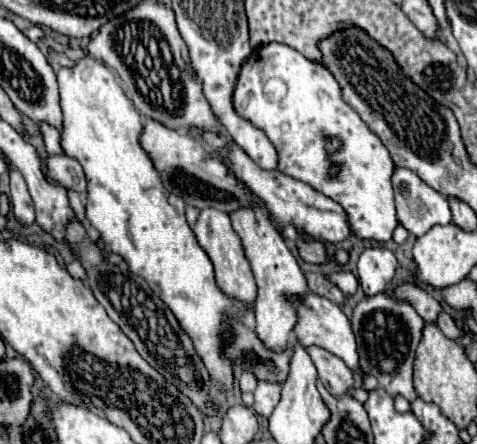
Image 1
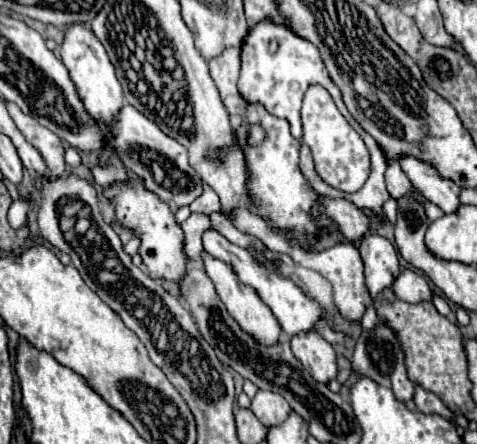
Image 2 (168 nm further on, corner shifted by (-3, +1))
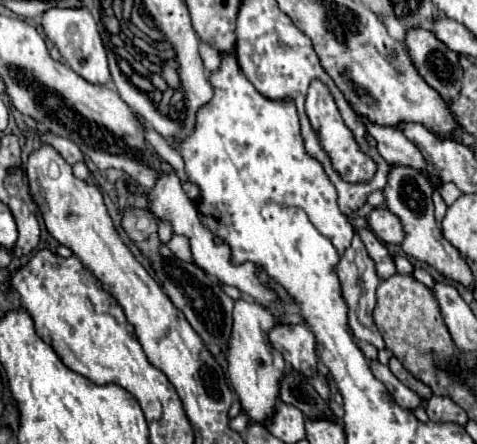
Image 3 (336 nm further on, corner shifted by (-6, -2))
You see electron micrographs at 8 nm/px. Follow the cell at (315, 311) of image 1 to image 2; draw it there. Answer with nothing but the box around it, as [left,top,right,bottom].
[203,228,323,336]

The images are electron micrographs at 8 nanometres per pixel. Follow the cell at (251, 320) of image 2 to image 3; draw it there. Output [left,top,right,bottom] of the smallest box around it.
[228,299,284,423]

